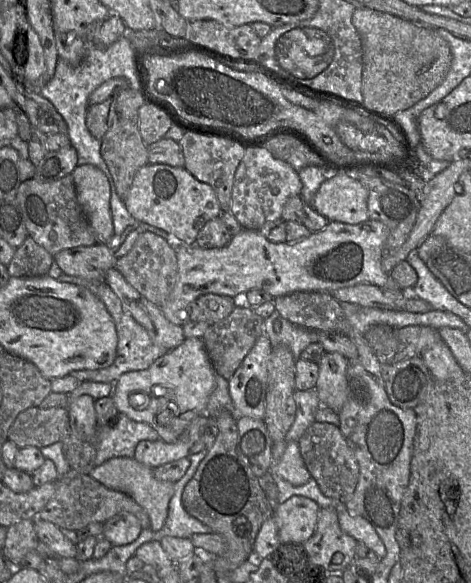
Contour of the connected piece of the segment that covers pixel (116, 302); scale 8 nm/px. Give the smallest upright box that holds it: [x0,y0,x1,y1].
[56,273,168,384]

